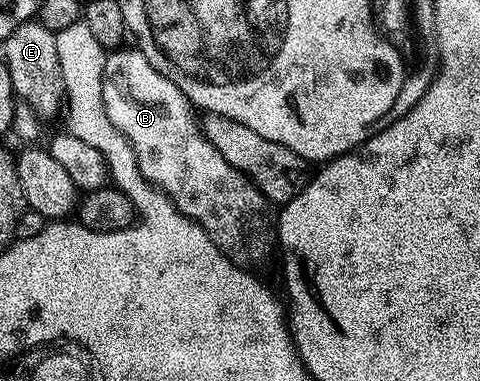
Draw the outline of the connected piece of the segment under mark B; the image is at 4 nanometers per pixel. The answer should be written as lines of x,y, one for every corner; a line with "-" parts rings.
118,47
105,58
105,70
103,71
103,107
107,111
107,119
123,131
125,138
131,143
135,151
135,159
139,163
139,171
156,185
162,193
166,193
173,200
173,205
192,221
198,221
207,231
207,235
235,262
242,267
254,267
260,261
269,257
269,252
275,249
275,225
269,221
270,202
260,191
249,184
237,169
233,169
219,151
205,138
201,131
194,106
189,100
151,63
142,55
141,50
136,47

